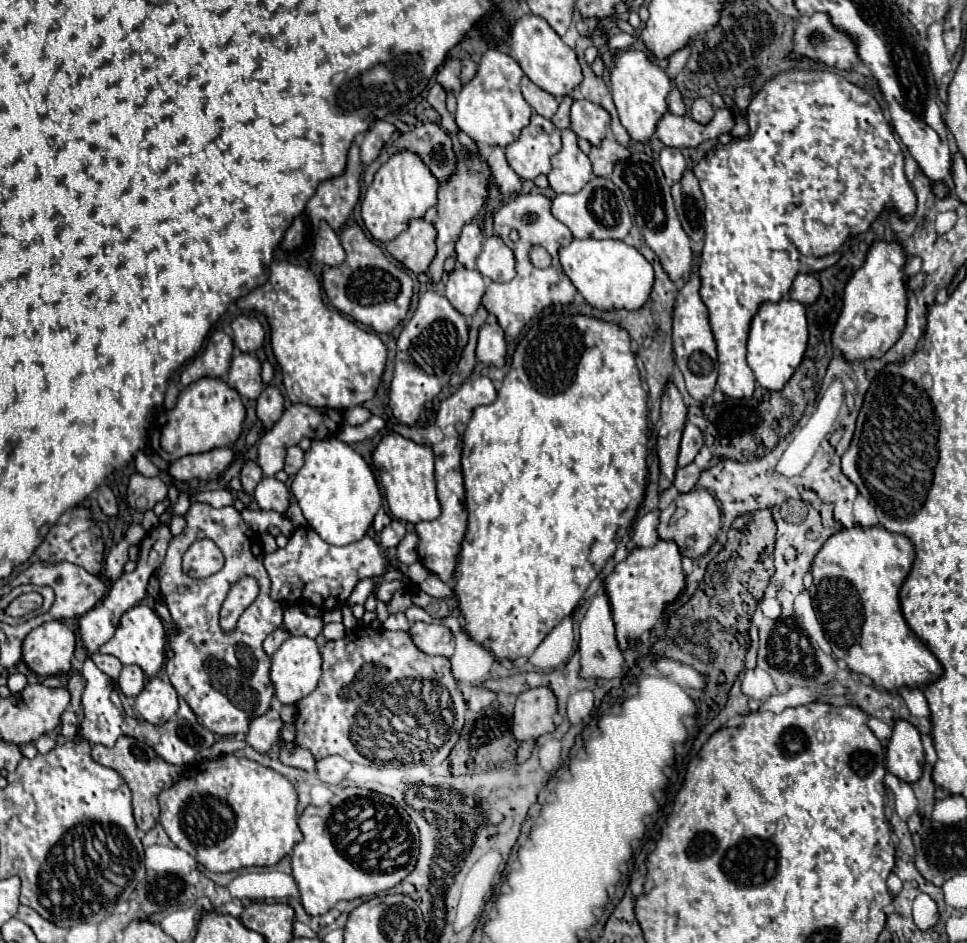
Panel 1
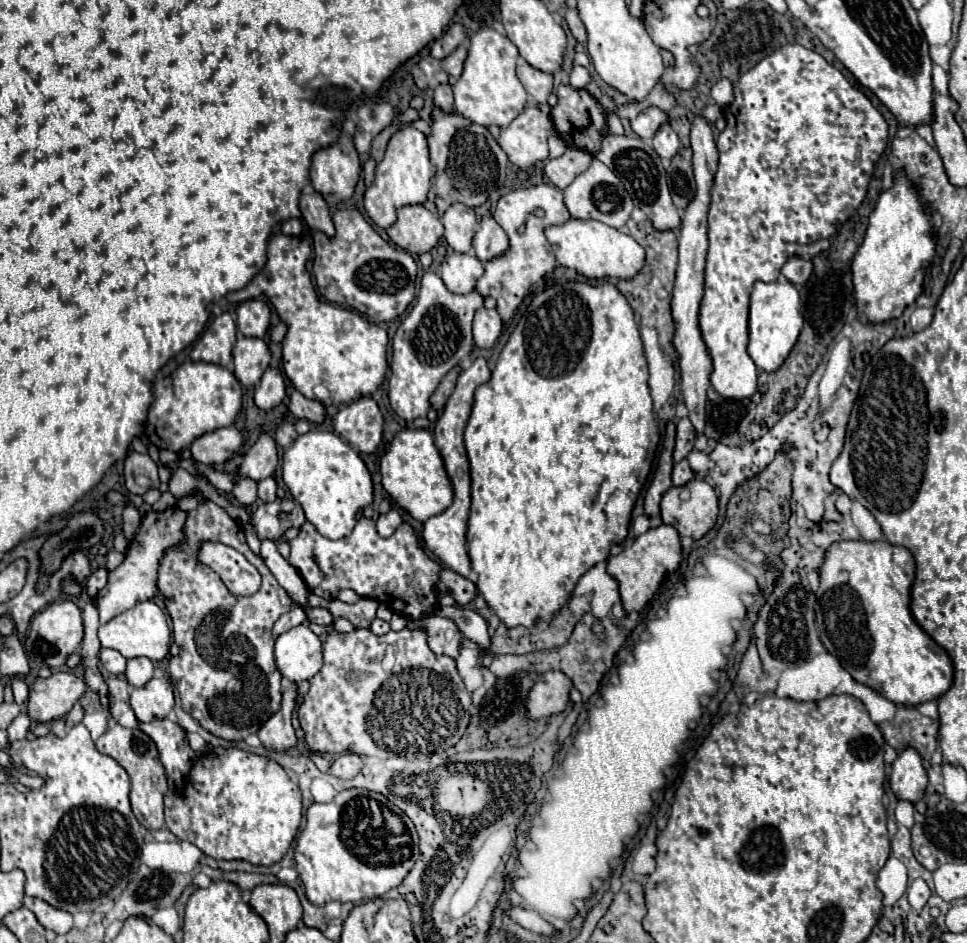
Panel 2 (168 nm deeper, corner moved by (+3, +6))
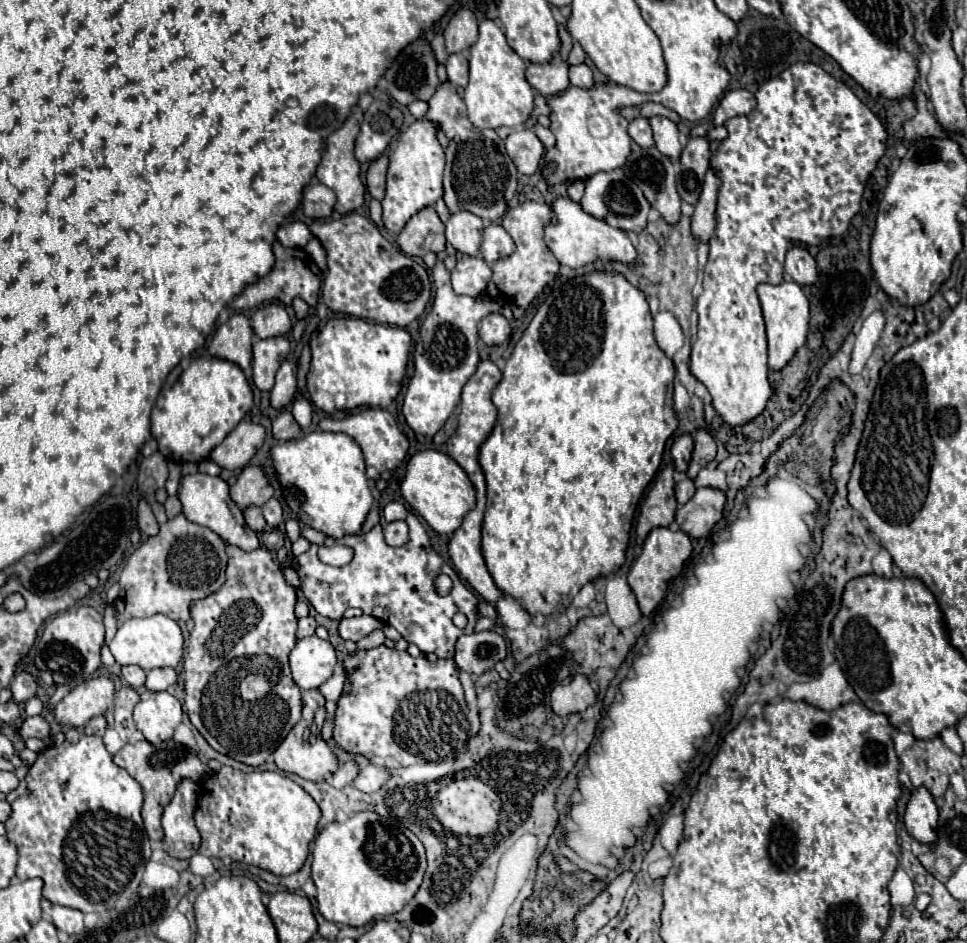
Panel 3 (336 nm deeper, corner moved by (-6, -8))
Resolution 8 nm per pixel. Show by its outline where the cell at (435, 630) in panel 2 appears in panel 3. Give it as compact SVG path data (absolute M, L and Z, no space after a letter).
M495 630L473 632L469 636L461 636L455 646L455 662L461 670L481 676L491 670L497 662L507 658L507 644L501 634Z

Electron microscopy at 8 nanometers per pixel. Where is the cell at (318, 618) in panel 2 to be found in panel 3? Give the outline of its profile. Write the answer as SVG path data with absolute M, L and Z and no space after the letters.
M359 616L359 618L343 618L339 622L339 634L343 636L343 640L361 640L363 636L371 634L373 630L377 628L383 628L383 624L377 620L377 618L371 618L371 616Z

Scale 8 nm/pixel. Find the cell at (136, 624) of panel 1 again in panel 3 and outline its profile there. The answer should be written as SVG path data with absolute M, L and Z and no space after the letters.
M155 614L149 618L131 618L119 626L115 638L109 644L109 650L115 656L117 664L121 666L137 664L143 666L145 670L165 668L165 666L175 668L183 656L183 634L179 624L163 614Z

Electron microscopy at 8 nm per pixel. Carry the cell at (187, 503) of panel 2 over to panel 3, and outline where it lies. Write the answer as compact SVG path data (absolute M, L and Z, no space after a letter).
M187 474L183 476L181 484L179 484L179 502L183 506L183 516L189 520L189 522L195 522L195 524L201 524L201 526L207 526L211 528L215 534L219 534L227 544L231 546L237 546L245 552L251 552L251 550L257 550L261 544L259 544L259 538L253 530L249 530L249 526L245 524L243 520L243 512L239 510L239 506L235 506L235 502L231 504L231 498L229 498L229 486L223 478L219 476L209 476L209 474Z

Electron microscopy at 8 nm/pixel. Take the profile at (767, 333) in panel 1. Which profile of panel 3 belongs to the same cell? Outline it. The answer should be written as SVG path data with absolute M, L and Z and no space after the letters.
M783 280L781 284L759 284L757 296L761 300L761 310L767 328L769 340L769 368L781 370L793 354L805 344L809 330L809 300L803 294L801 286L793 280Z

